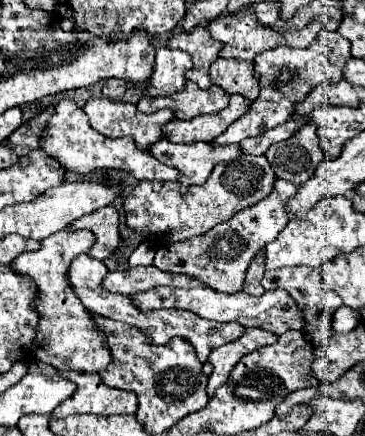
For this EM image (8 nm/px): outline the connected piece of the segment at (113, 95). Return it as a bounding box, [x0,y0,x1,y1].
[103,78,125,100]

